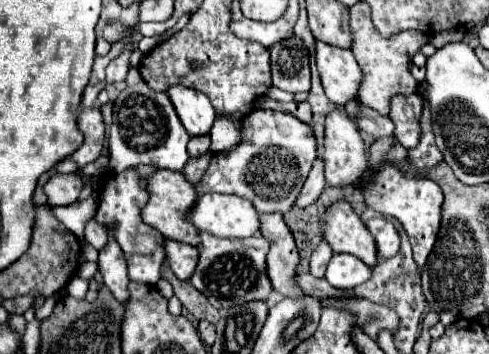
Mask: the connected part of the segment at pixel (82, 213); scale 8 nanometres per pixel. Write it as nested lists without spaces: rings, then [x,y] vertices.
[[[87,197],[85,201],[77,201],[73,205],[65,205],[65,207],[49,207],[53,211],[53,215],[71,231],[75,233],[79,239],[83,239],[83,229],[85,223],[89,221],[89,217],[95,215],[97,211],[97,201],[95,197]]]

